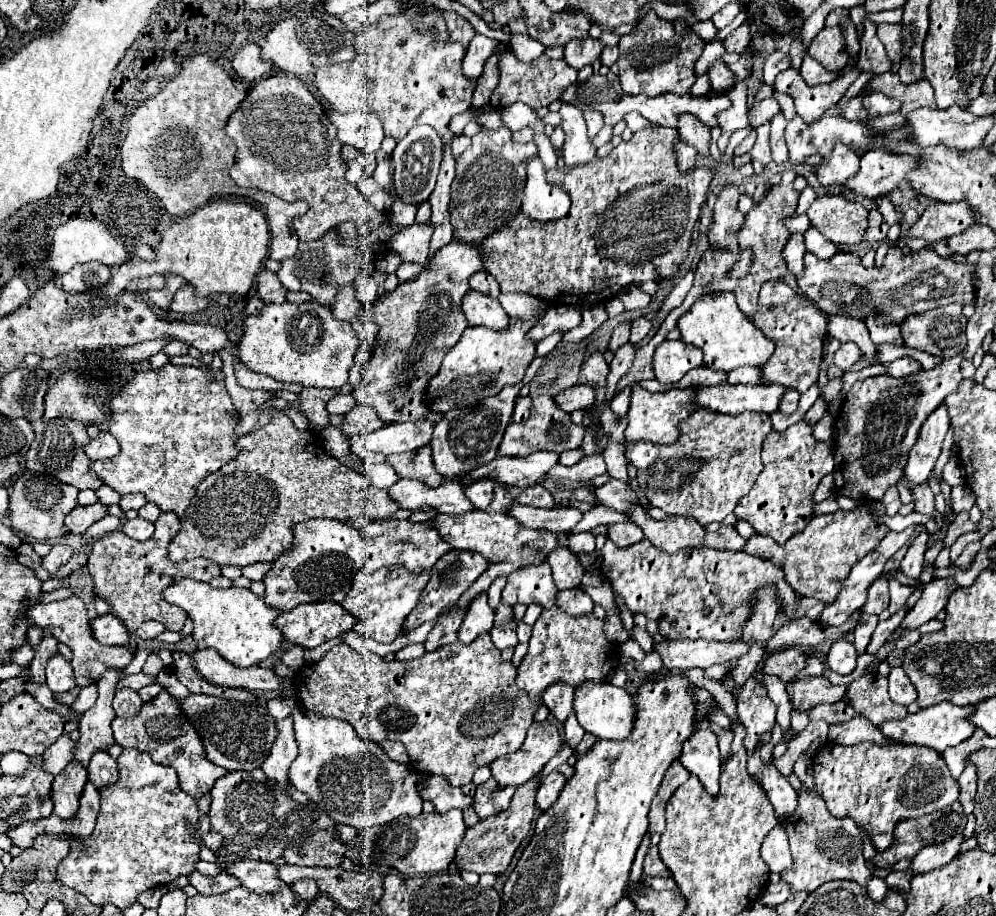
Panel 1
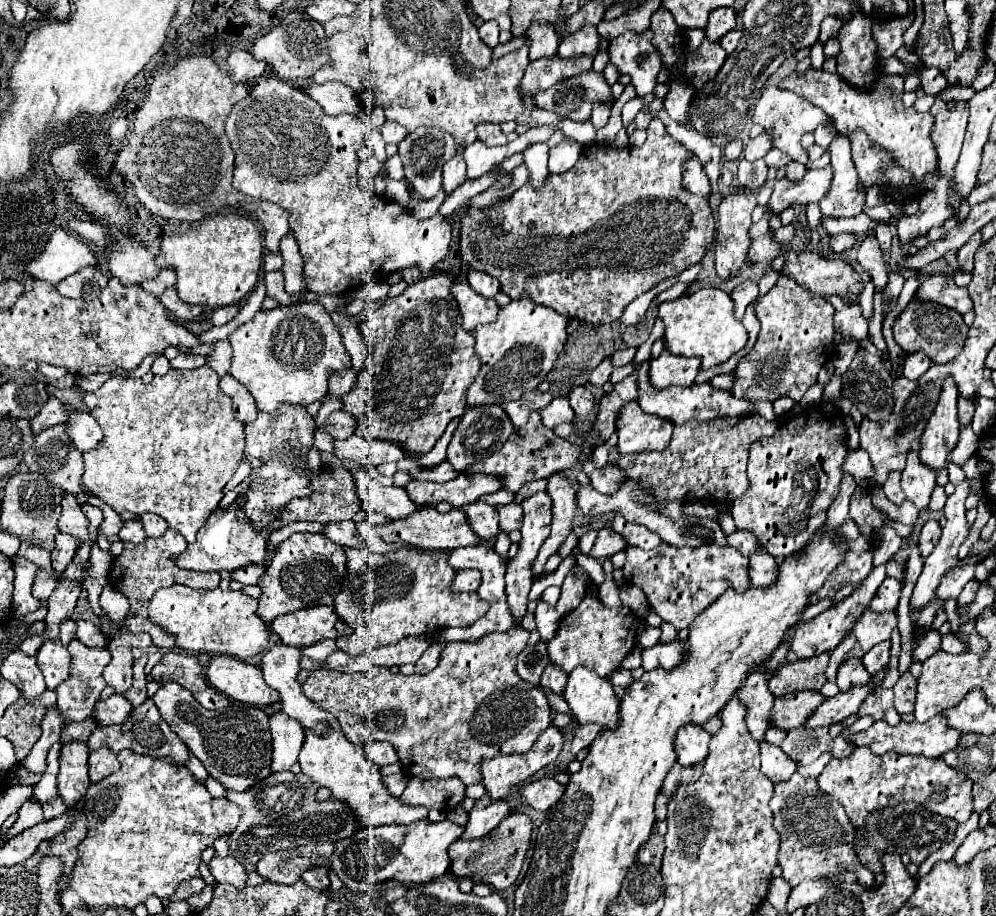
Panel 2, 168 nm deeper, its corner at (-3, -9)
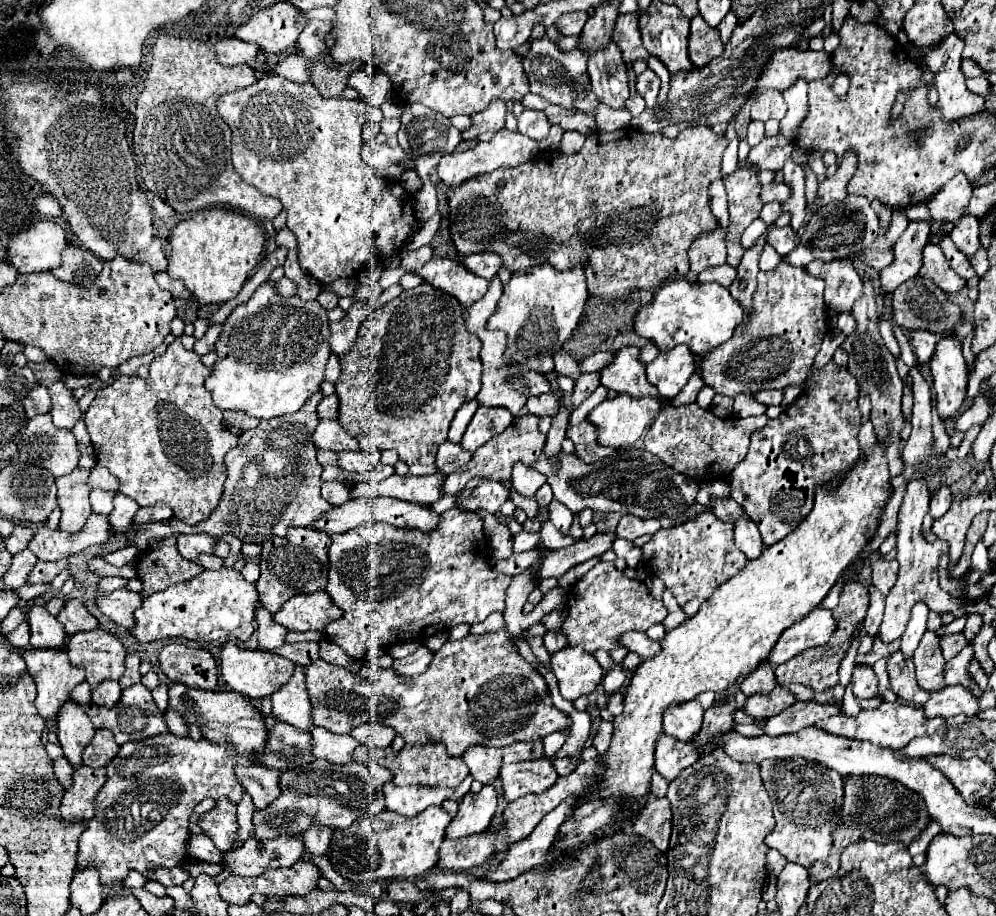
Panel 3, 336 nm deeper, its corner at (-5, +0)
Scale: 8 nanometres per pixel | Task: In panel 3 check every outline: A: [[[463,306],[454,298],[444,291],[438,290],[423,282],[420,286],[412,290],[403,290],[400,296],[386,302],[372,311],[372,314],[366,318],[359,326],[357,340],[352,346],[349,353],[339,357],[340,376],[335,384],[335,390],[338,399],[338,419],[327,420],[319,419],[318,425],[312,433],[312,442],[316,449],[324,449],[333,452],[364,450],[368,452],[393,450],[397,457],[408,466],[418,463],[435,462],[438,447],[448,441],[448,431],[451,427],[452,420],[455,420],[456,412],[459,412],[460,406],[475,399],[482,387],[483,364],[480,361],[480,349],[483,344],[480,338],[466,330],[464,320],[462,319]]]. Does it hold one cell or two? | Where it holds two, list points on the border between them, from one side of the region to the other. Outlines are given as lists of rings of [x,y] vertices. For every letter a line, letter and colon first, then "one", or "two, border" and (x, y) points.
A: two, border (337, 419), (355, 439), (360, 448)

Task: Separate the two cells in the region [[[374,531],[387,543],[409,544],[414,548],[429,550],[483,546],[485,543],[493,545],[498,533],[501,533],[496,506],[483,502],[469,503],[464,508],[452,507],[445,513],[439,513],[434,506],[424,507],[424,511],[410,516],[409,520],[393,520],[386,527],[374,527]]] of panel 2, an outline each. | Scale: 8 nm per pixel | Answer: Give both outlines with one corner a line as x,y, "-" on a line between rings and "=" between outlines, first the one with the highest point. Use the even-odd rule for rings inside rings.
474,502
466,505
463,511
466,513
470,528
473,529
474,533
477,533
488,545
493,545
497,541
498,533
501,533
496,506
=
434,506
424,507
424,511
417,512
415,516
410,516
409,520
393,520
386,527
374,527
374,531
376,531
376,535
380,535
380,539
387,543
409,544
414,548
429,550
456,549
485,544
485,541
470,528
470,522
468,522
468,517
466,517
463,508
452,507
450,511
439,513

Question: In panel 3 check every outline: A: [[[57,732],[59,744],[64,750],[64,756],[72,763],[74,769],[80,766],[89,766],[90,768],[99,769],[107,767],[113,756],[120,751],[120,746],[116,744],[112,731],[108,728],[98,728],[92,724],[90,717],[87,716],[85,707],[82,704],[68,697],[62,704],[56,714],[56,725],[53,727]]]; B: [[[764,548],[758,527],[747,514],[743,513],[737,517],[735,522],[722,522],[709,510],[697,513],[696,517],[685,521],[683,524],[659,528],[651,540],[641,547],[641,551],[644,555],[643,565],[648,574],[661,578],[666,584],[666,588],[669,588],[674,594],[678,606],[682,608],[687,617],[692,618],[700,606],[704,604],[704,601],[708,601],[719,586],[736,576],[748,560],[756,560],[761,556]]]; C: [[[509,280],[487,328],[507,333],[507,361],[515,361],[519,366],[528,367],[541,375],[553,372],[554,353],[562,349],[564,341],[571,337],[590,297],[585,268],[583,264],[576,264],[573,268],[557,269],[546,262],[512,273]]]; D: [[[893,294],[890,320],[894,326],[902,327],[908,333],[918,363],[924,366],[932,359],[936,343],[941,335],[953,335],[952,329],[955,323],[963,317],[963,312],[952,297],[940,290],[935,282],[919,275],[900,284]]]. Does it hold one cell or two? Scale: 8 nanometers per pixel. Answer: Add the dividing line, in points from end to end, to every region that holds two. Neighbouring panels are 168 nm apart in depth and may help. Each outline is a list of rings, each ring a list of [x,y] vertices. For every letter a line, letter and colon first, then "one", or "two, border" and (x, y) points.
A: two, border (96, 729), (81, 752), (81, 762), (83, 764)
B: two, border (734, 522), (733, 543), (748, 559)
C: one
D: two, border (907, 332), (913, 329), (927, 329), (940, 335)

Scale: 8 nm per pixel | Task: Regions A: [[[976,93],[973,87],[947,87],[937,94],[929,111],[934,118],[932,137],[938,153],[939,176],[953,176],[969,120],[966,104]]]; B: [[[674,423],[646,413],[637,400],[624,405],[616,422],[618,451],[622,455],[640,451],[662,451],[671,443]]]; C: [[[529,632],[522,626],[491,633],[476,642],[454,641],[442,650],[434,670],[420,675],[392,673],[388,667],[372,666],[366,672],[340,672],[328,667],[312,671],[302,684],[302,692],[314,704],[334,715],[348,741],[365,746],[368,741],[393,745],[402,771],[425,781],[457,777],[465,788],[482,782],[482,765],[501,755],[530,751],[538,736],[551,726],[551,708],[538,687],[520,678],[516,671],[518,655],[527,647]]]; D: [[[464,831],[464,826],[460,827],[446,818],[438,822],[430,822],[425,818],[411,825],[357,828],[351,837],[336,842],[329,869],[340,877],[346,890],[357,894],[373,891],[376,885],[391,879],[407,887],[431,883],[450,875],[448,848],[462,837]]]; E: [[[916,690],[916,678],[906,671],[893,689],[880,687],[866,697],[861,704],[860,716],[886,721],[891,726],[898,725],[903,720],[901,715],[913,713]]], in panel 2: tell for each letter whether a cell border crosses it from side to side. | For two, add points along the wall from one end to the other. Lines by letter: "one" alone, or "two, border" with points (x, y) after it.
A: two, border (937, 97), (944, 100), (955, 99), (966, 103)
B: one
C: one
D: one
E: two, border (893, 689), (893, 705), (900, 716)

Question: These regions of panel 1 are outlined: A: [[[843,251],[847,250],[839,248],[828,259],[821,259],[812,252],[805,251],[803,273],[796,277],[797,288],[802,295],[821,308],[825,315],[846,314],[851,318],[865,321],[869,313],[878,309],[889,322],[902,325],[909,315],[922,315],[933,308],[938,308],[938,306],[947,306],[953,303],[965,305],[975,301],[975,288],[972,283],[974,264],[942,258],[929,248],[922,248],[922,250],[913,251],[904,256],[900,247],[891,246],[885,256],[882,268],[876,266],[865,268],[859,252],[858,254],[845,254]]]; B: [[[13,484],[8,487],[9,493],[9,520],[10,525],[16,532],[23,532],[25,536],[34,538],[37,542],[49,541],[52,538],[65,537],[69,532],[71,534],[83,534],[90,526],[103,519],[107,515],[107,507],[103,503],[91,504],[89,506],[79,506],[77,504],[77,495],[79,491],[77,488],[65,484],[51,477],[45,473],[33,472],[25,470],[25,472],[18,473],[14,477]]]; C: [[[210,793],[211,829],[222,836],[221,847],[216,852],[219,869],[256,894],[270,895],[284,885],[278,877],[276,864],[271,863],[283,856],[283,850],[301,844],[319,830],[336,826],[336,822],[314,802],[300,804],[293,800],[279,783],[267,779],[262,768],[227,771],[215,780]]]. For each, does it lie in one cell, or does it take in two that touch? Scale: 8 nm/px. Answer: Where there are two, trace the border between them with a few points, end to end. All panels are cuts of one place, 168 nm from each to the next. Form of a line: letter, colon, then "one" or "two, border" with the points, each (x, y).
A: one
B: two, border (77, 504), (63, 521), (64, 527), (68, 532)
C: two, border (270, 861), (246, 858), (233, 862), (219, 863)

